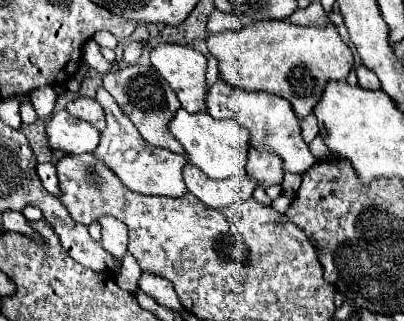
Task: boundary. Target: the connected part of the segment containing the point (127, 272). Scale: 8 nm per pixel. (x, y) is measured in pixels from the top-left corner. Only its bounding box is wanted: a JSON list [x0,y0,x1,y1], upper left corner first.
[117,254,141,294]

